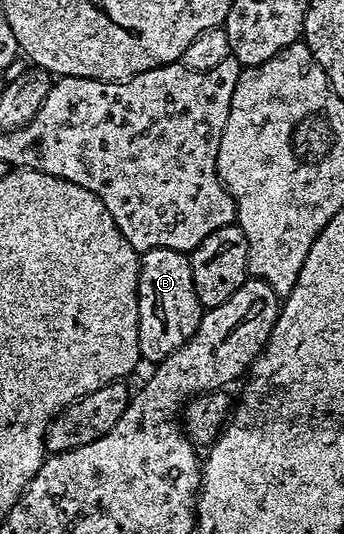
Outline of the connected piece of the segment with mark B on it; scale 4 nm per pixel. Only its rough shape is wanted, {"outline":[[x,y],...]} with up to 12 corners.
{"outline":[[187,254],[138,262],[143,362],[175,353],[203,312]]}

